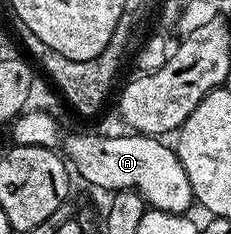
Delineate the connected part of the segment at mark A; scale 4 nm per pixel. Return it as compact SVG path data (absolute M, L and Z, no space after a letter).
M72 133L64 141L63 156L67 164L88 185L97 185L100 189L115 191L118 189L135 189L142 195L145 206L154 208L164 215L177 215L184 213L188 208L193 208L194 198L190 179L186 179L186 171L178 159L175 148L171 144L163 145L160 137L147 135L127 135L128 137L103 137L100 133Z

